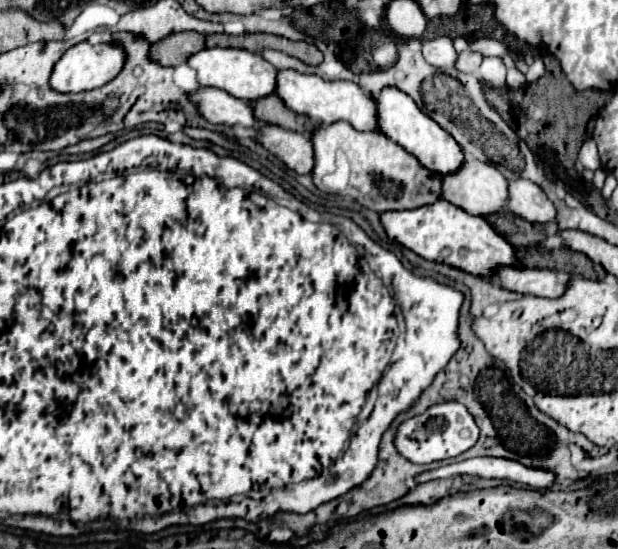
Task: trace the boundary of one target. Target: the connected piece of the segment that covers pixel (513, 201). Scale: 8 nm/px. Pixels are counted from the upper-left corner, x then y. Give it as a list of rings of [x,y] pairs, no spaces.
[[[514,180],[510,182],[510,204],[508,208],[528,220],[528,222],[538,222],[538,224],[552,224],[556,222],[556,206],[554,202],[546,196],[546,192],[530,182],[530,180]]]

